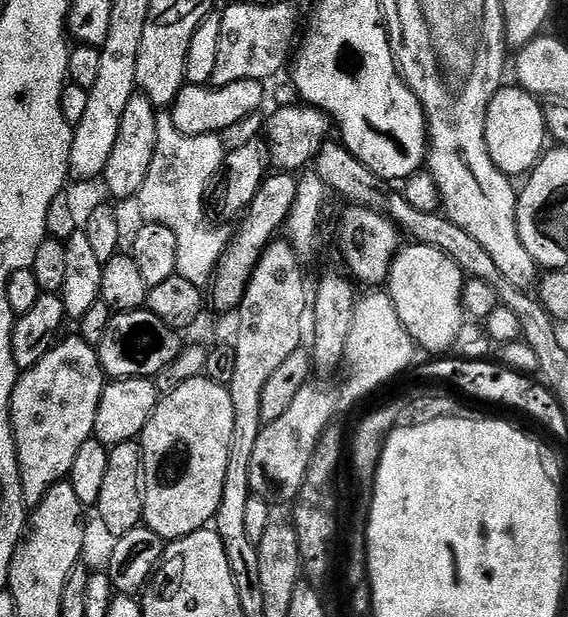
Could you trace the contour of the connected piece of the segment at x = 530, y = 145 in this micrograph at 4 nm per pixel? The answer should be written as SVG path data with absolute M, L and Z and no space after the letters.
M502 87L494 95L494 99L488 108L486 115L486 147L490 151L490 159L494 159L494 163L503 173L509 177L516 179L518 175L527 175L536 167L536 162L540 160L545 152L544 136L546 130L544 128L544 105L537 98L533 97L531 92L524 87Z

